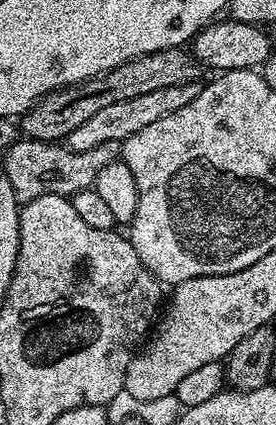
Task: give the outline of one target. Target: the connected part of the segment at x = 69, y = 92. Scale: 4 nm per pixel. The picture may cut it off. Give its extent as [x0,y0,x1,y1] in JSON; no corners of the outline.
[20,46,204,142]

